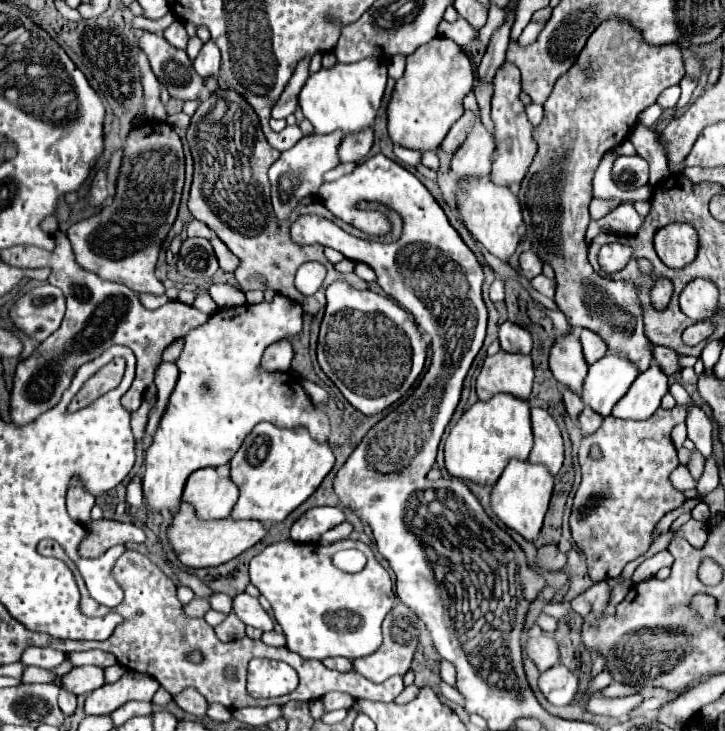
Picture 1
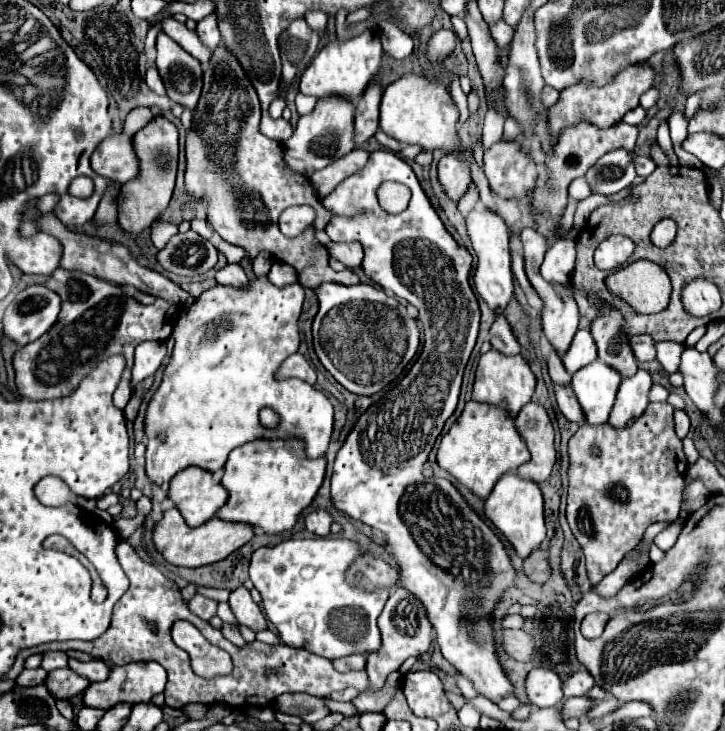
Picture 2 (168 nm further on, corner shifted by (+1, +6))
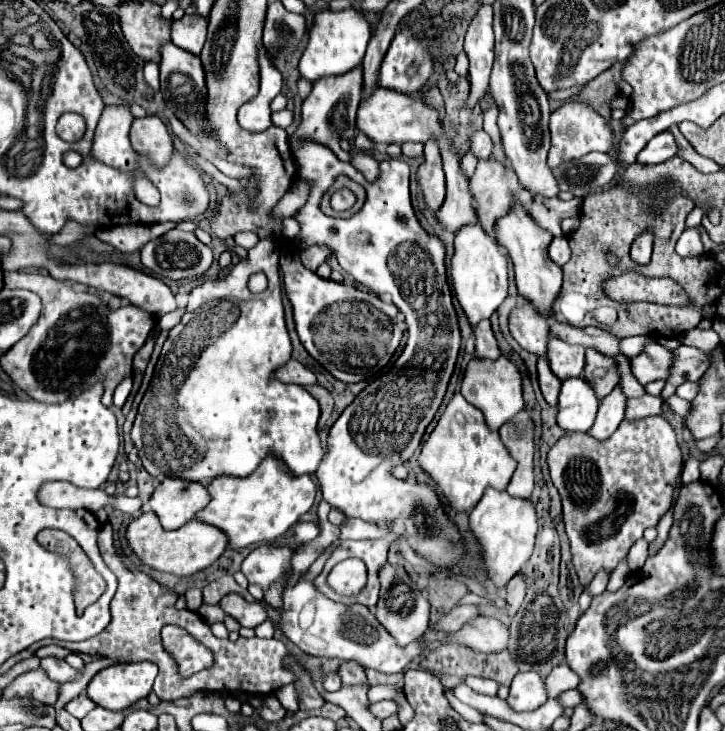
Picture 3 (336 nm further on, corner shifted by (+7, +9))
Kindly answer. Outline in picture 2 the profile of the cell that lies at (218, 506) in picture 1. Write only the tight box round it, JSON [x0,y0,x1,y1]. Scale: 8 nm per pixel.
[169,468,227,528]

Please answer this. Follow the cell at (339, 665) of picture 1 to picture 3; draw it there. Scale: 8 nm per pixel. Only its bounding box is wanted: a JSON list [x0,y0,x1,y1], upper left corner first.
[337,661,367,685]

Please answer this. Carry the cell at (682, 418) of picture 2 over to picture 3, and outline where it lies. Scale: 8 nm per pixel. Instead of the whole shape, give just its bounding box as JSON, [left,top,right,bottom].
[627,395,663,419]

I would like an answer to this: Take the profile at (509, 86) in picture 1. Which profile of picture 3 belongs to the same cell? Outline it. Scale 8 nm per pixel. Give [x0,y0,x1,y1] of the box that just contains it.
[471,157,531,231]

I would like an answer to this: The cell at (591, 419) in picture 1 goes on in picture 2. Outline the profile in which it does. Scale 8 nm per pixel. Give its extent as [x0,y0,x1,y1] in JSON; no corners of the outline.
[555,384,585,422]

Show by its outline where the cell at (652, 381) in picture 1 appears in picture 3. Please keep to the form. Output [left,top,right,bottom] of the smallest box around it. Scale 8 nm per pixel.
[589,387,627,441]

